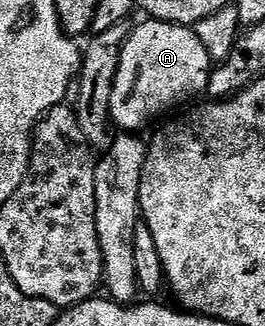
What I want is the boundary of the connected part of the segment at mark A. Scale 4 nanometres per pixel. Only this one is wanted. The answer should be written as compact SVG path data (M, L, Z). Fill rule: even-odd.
M149 18L143 21L126 38L120 66L116 70L116 82L112 86L110 118L126 134L141 133L141 128L152 123L157 116L173 113L183 107L181 104L185 100L203 95L212 71L208 50L204 50L204 42L196 38L193 27Z

